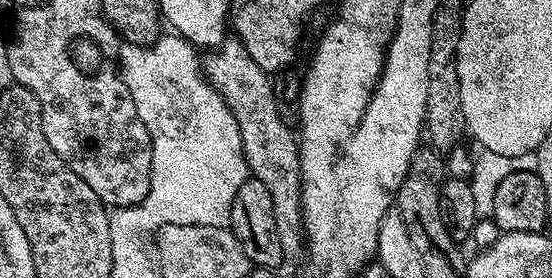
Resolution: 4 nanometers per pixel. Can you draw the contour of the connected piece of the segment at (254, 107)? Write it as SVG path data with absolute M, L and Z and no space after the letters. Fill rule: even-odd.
M236 38L222 41L217 50L205 53L201 61L202 71L206 81L224 98L228 110L232 110L232 118L236 118L236 126L240 126L240 142L244 146L244 158L249 175L253 179L264 182L272 198L272 214L276 214L276 234L280 234L280 246L283 257L287 261L294 260L304 248L304 233L302 231L302 171L298 158L298 142L291 125L285 124L276 110L276 98L271 77L256 62L252 62L252 54L244 50L244 46Z

